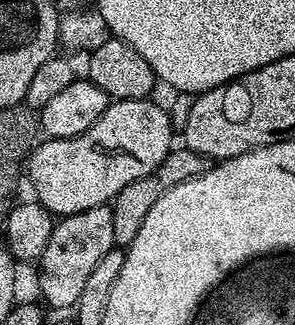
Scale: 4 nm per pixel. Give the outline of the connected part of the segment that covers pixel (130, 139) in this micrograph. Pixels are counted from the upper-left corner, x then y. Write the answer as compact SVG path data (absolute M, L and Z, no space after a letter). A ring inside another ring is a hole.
M118 98L110 101L103 116L74 138L50 138L42 141L42 146L28 155L29 161L29 182L33 185L36 201L40 202L44 210L48 210L54 216L67 214L78 214L87 212L87 208L99 208L100 206L112 203L113 198L131 180L139 180L139 176L147 176L147 172L155 172L159 164L168 156L169 151L174 149L173 122L169 114L149 98L136 98L135 100L123 100Z

